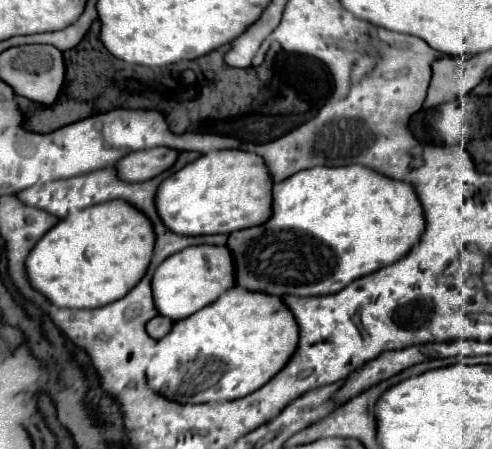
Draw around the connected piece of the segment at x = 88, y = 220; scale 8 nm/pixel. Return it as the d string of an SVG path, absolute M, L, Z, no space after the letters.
M110 200L62 218L36 242L26 258L26 268L32 286L40 290L52 304L58 304L60 308L98 308L102 304L120 300L126 296L126 292L130 292L130 288L134 288L134 284L138 284L138 280L142 280L154 254L154 242L154 228L144 212L126 200Z

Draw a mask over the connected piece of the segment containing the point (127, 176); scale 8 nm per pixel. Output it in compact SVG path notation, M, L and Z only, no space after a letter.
M168 146L132 152L130 156L124 156L116 164L116 170L118 170L118 176L122 176L128 182L144 182L166 172L170 166L174 166L178 154L180 154L178 150Z

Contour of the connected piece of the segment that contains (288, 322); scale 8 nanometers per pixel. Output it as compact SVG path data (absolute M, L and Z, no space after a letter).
M234 286L206 308L184 320L174 322L172 332L158 340L156 356L152 358L146 376L156 392L180 404L244 398L246 394L252 394L262 388L288 364L288 360L298 348L298 336L298 322L290 308L278 296L250 292L246 288Z

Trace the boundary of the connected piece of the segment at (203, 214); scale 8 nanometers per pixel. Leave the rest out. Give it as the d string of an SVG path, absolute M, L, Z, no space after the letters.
M208 152L160 184L156 208L162 222L184 236L230 234L238 228L252 228L272 216L272 176L264 158L254 152Z

